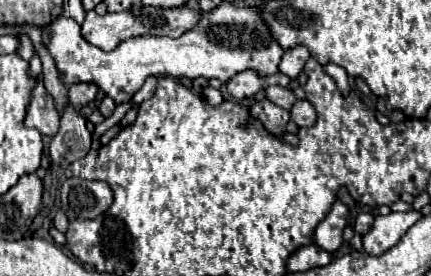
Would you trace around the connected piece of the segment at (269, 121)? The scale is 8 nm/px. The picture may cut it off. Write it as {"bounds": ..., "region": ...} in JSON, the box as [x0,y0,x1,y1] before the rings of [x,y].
{"bounds":[249,99,289,135],"region":[[[261,99],[261,101],[255,101],[251,107],[249,107],[249,113],[251,117],[255,117],[257,121],[263,123],[263,127],[267,131],[271,131],[273,135],[281,135],[285,131],[285,125],[289,121],[289,111],[267,101],[267,99]]]}

